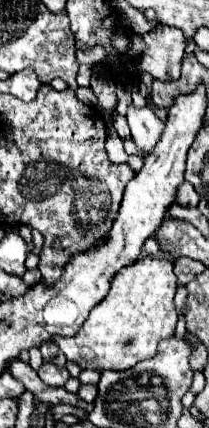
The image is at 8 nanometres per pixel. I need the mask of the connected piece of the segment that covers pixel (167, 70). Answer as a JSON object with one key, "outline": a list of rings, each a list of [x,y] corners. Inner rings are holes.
{"outline":[[[156,26],[142,36],[148,50],[138,58],[140,70],[152,74],[156,80],[170,82],[180,78],[180,66],[184,56],[184,34],[178,28]]]}

